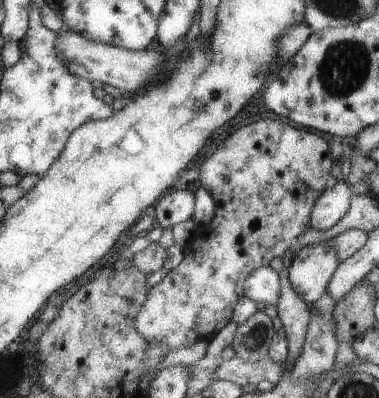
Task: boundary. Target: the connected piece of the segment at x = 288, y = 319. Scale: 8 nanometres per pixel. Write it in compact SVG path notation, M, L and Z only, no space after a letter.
M283 267L277 271L277 274L279 277L279 298L275 309L287 341L287 358L285 359L285 374L283 374L286 375L300 353L310 312L307 303L300 299L293 290L287 276L287 269Z

